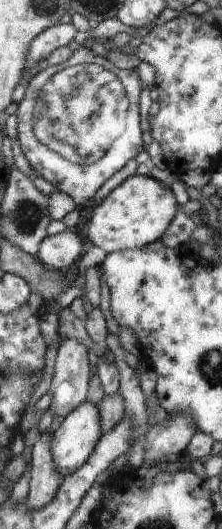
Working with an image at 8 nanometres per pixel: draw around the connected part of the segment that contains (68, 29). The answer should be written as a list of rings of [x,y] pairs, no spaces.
[[[59,23],[38,34],[38,37],[30,44],[25,68],[36,64],[38,60],[48,58],[58,48],[67,47],[74,40],[76,33],[77,29],[72,23]]]

